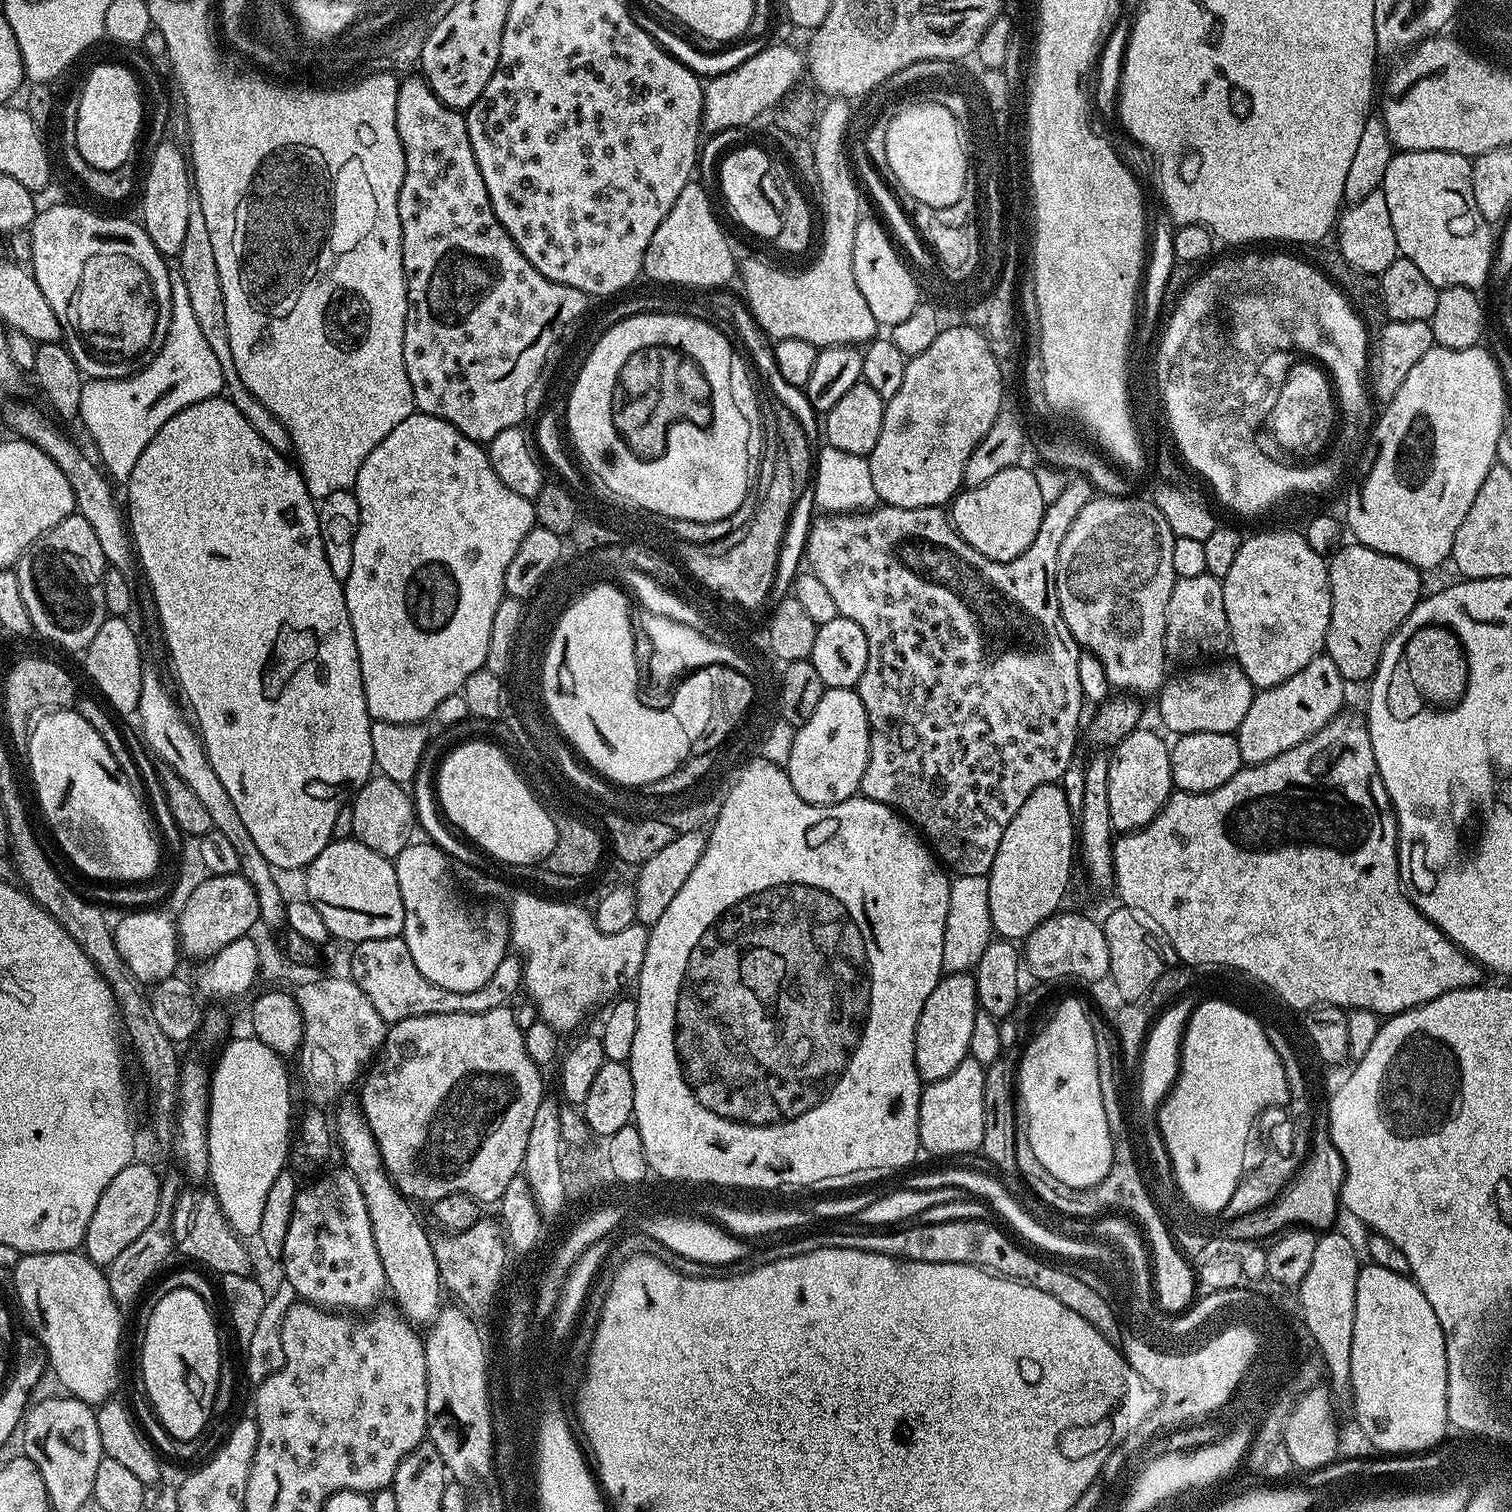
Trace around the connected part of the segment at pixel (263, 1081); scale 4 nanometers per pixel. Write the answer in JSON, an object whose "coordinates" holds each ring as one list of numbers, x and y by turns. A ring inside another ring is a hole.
{"coordinates":[[255,1038,231,1040,223,1045,225,1048,221,1050,216,1065,211,1065,210,1068,207,1179,212,1180,210,1190,215,1194,228,1225,234,1229,237,1236,252,1238,261,1227,266,1194,278,1174,285,1171,290,1160,290,1133,294,1128,292,1088,288,1085,285,1057]]}

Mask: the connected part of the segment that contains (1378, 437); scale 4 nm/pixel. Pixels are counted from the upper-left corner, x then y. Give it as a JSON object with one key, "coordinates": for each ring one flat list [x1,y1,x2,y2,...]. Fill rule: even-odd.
{"coordinates":[[1433,346,1426,354,1422,354,1422,358,1418,358,1416,365,1410,369,1410,374,1406,374,1406,382,1402,382,1398,394,1394,394,1394,398,1383,405,1384,413,1381,414,1380,421,1377,422,1376,429,1373,430,1372,437,1364,448,1364,469,1360,472,1360,481,1357,482,1356,489,1346,496,1346,528,1349,533,1352,531,1356,535,1353,536,1355,543,1365,544,1394,558,1402,558,1406,563,1413,564,1415,568,1421,570,1436,568,1443,560,1447,561,1452,554,1454,534,1458,534,1458,526,1462,526,1482,482,1486,482,1486,474,1490,474,1493,464,1496,463,1498,434,1502,434,1502,430,1506,427,1504,399,1506,399,1506,393,1500,366,1496,362,1495,355,1489,349,1487,352,1484,346,1466,350,1450,350]]}

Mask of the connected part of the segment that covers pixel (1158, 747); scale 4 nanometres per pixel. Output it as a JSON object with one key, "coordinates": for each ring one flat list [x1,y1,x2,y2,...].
{"coordinates":[[1137,726,1126,738,1122,738,1111,749,1108,756,1108,777,1110,778,1110,822,1117,833,1127,834,1145,828,1160,813,1162,806,1174,791,1172,783,1172,767,1170,766,1169,741,1164,741,1156,732,1145,726]]}

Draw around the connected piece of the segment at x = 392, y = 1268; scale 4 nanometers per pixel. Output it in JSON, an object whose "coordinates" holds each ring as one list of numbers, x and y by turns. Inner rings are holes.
{"coordinates":[[344,1098,339,1101,336,1110,334,1140,337,1145,340,1143,340,1152,344,1155,343,1167,358,1180,366,1200,374,1244,378,1249,379,1261,382,1262,385,1283,396,1298,395,1305,410,1324,429,1325,436,1319,442,1307,442,1285,433,1239,429,1238,414,1212,415,1207,407,1197,401,1195,397,1185,386,1172,380,1151,374,1142,374,1134,362,1114,359,1103,355,1099]]}

